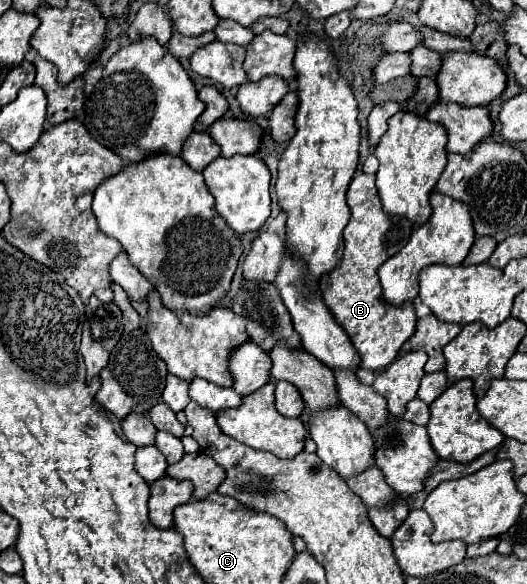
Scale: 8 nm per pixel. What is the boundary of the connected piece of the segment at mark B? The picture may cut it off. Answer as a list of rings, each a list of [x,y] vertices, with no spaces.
[[[359,174],[351,180],[347,204],[351,208],[351,220],[345,226],[345,252],[339,268],[321,278],[319,292],[337,324],[349,334],[357,348],[361,368],[381,370],[393,362],[401,344],[413,336],[417,312],[413,302],[393,306],[383,298],[377,268],[409,242],[413,224],[403,216],[389,216],[383,212],[375,174]]]

